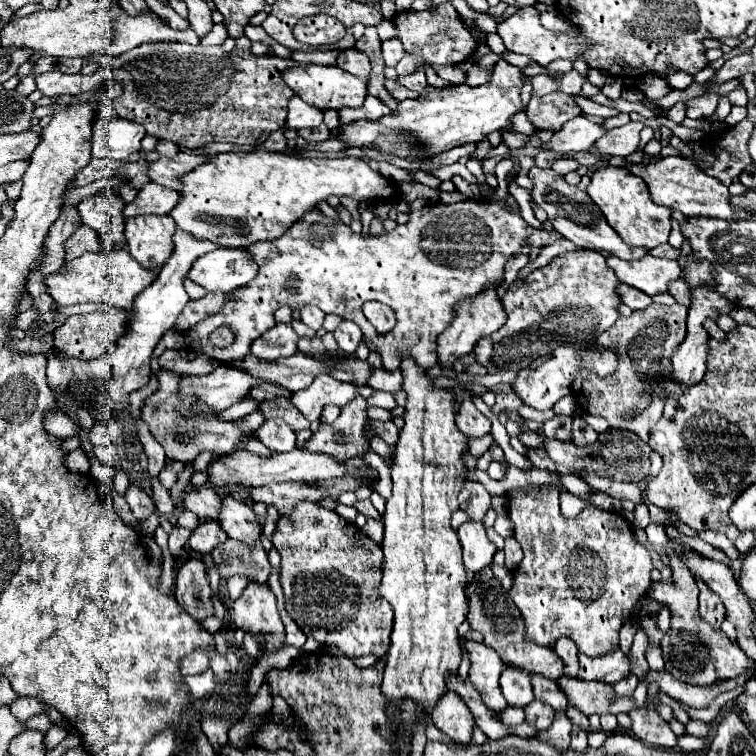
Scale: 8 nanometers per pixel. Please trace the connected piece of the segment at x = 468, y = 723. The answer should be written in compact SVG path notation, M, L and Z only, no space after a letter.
M451 690L445 692L441 702L435 706L431 718L433 718L433 724L441 732L445 732L451 740L455 740L455 742L471 740L475 720L473 720L469 706L461 700L461 696L457 692L451 692Z

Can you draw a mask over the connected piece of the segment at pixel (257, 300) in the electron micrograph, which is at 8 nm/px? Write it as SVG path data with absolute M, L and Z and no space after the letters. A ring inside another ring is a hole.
M461 200L455 204L425 204L421 210L409 214L409 222L397 226L393 232L383 232L381 236L363 236L353 234L343 222L335 224L333 220L325 218L321 212L309 212L305 218L295 222L287 234L271 242L257 242L249 246L253 260L259 264L259 274L247 286L231 292L231 302L227 302L217 314L201 320L193 330L189 330L191 348L199 354L207 354L219 362L231 362L233 358L245 358L253 340L261 338L267 330L275 326L273 312L287 304L289 308L301 308L305 304L321 308L325 314L337 314L343 320L355 322L363 332L363 342L369 346L371 352L379 352L383 356L383 368L396 370L405 356L411 356L421 368L433 368L437 364L435 346L437 336L453 322L455 308L465 302L473 300L485 290L499 286L505 278L505 264L519 252L521 248L529 246L543 248L549 246L563 236L555 230L533 228L529 226L519 212L519 204L509 202L487 202L487 200ZM367 300L379 300L393 308L397 316L397 324L393 330L379 334L373 324L363 316L363 304ZM229 326L235 334L235 344L231 350L215 350L207 344L207 336L219 328Z

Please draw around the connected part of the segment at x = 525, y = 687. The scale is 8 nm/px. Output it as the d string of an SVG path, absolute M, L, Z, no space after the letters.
M505 666L501 672L501 690L507 704L515 708L523 708L535 699L530 673L511 666Z

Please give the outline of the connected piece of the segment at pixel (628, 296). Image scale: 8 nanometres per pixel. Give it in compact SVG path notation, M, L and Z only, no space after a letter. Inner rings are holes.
M627 284L617 286L617 292L619 292L623 304L627 304L631 310L643 310L643 308L647 308L647 306L653 302L653 300L651 300L649 296L645 296L641 290L637 290L637 288L633 288L633 286L627 286Z

